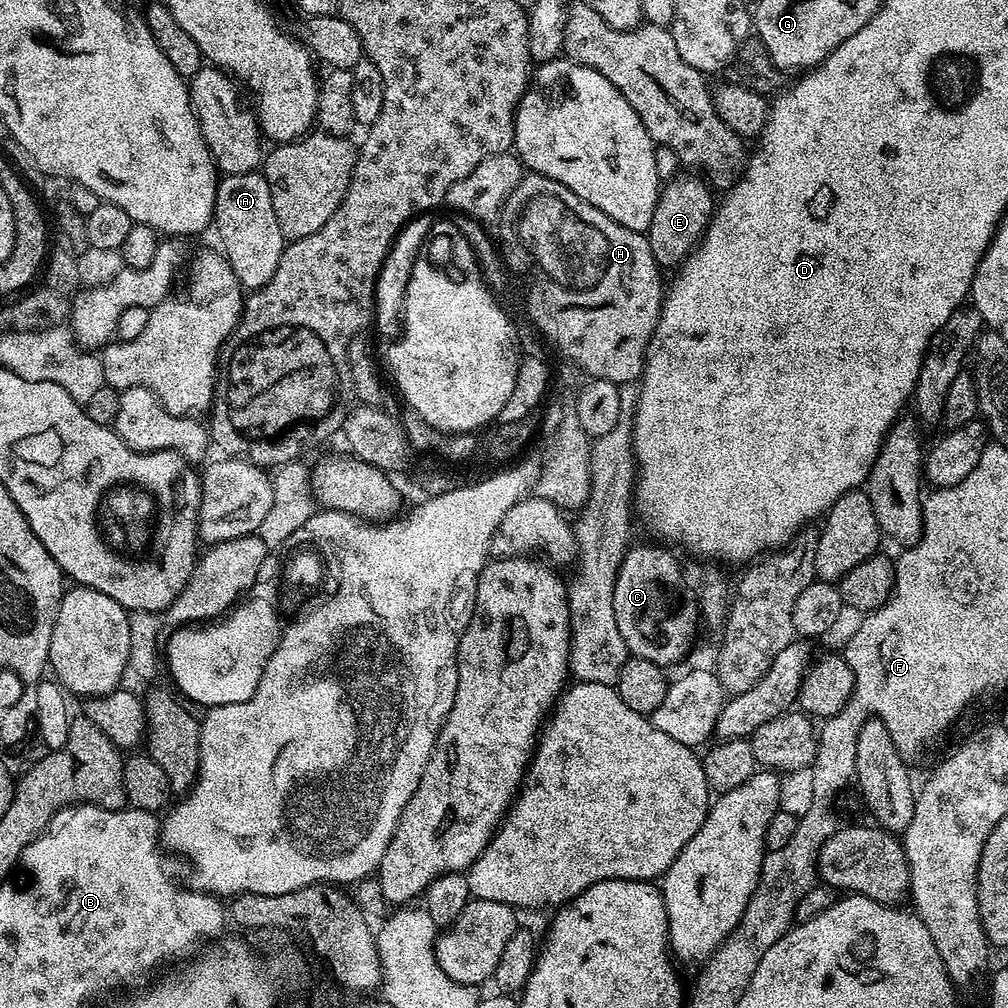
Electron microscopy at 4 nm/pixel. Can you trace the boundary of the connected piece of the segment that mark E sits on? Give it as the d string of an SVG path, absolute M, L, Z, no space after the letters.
M696 174L677 175L661 187L660 197L654 206L654 218L650 218L646 233L650 250L661 269L672 270L683 264L685 258L704 239L714 211L711 191L713 192L713 189Z

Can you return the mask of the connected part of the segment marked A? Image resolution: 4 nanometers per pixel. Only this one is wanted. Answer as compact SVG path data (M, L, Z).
M259 171L224 176L217 183L214 228L220 231L219 247L230 262L241 288L255 290L266 286L266 282L274 278L286 241L282 226L278 226L278 214L274 214L270 186Z

